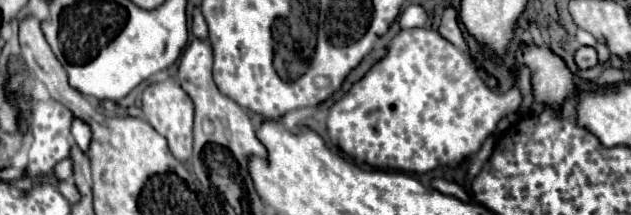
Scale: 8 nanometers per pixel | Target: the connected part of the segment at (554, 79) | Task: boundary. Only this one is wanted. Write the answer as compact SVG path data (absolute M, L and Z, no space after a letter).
M525 47L517 53L519 65L529 65L531 83L535 101L545 103L547 107L559 107L567 95L575 91L573 73L565 67L565 63L543 47Z

